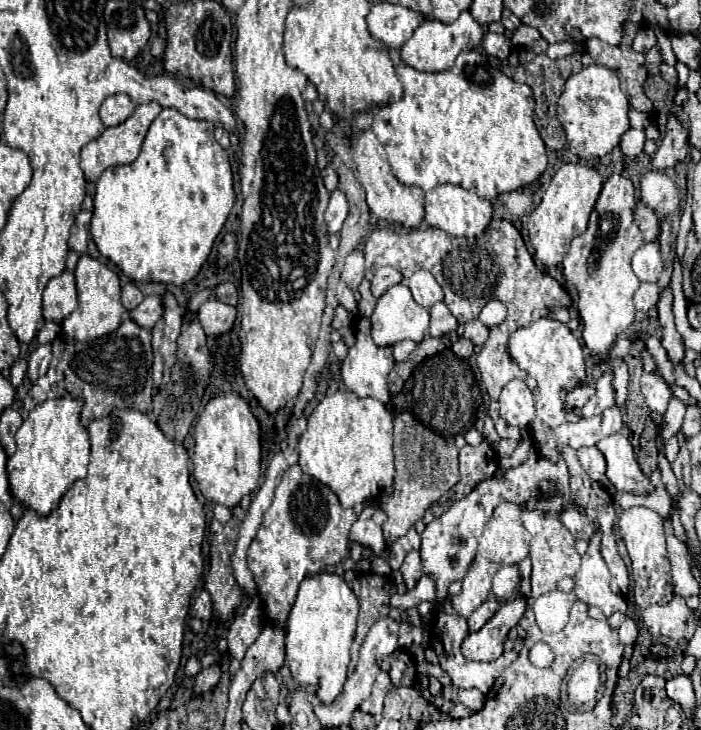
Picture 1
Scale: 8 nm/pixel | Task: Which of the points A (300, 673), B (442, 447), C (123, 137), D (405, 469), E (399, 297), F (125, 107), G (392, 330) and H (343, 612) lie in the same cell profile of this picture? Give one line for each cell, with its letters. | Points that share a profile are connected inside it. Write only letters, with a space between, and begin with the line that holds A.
A H
B D
C
E G
F

